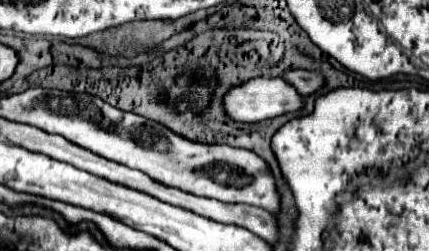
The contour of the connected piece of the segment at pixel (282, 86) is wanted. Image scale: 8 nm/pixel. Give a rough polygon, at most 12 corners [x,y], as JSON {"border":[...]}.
{"border":[[254,78],[224,98],[236,122],[260,122],[304,108],[282,78]]}

